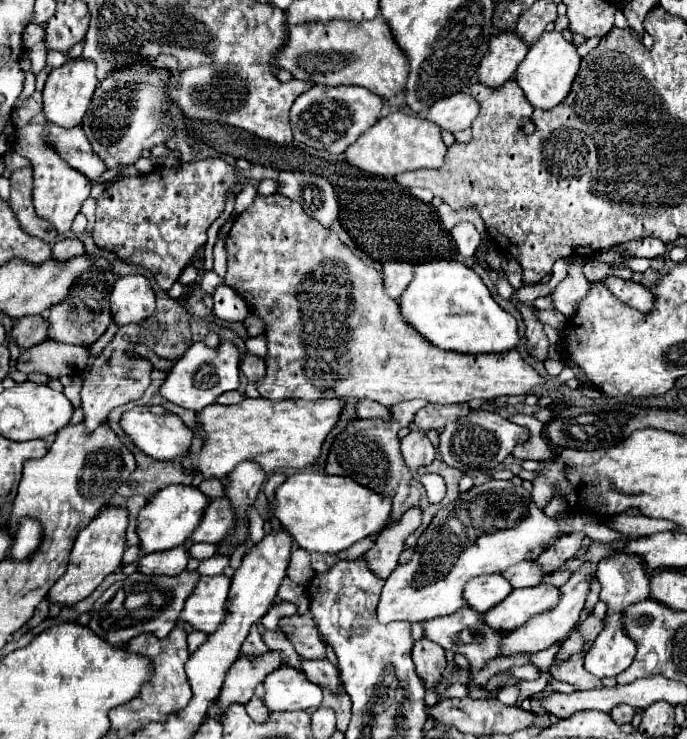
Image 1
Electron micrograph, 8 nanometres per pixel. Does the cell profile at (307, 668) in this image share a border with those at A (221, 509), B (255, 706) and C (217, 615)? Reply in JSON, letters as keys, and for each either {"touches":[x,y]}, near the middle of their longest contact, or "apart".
{"A":"apart","B":"apart","C":"apart"}

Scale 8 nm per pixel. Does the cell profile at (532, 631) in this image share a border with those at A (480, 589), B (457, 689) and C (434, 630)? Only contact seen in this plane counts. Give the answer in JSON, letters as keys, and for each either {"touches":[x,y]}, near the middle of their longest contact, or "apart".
{"A":"apart","B":"apart","C":{"touches":[500,644]}}

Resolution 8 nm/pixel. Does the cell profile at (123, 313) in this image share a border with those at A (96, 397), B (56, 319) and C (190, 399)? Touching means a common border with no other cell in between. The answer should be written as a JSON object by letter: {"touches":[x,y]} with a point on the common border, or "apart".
{"A":{"touches":[130,323]},"B":{"touches":[109,299]},"C":"apart"}

